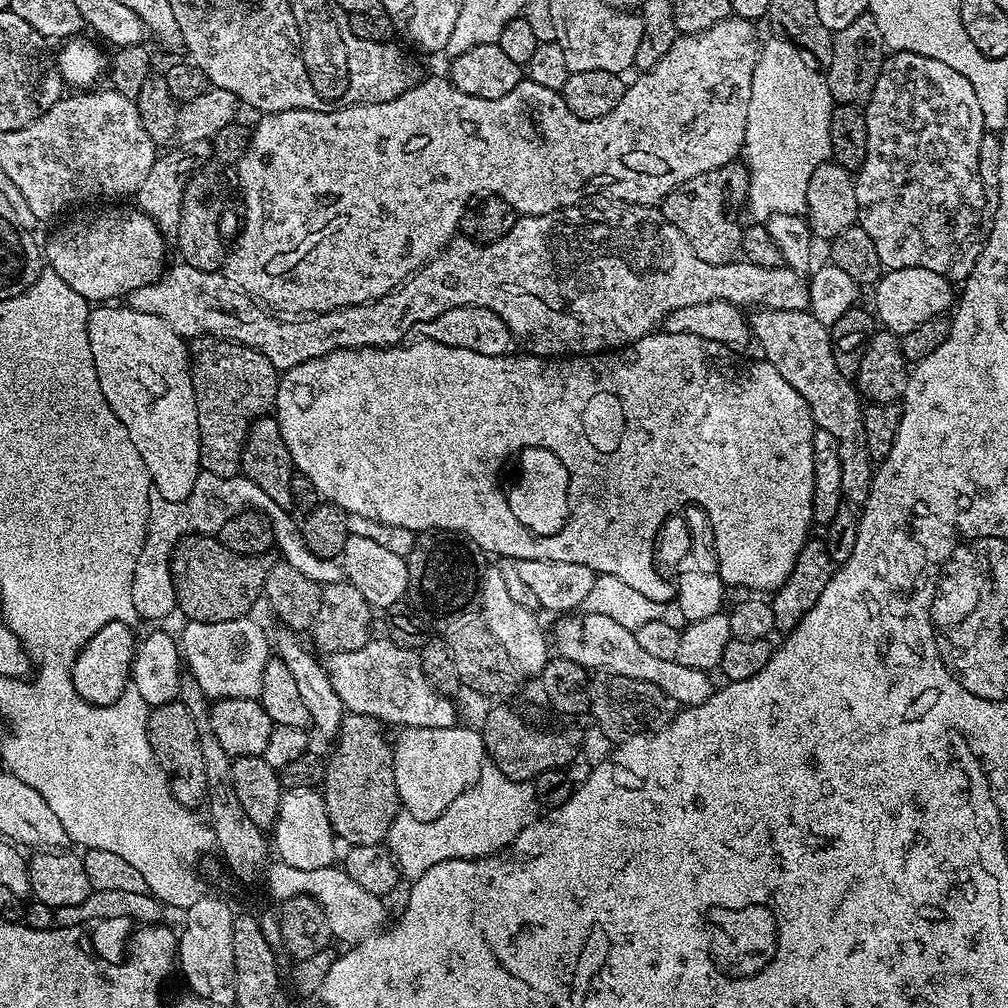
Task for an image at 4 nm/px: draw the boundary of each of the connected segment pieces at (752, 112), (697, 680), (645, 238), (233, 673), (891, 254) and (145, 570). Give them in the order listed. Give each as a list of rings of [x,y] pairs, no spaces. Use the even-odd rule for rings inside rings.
[[[779,39],[765,44],[763,41],[754,66],[754,82],[750,82],[750,110],[746,114],[742,160],[748,166],[746,208],[752,211],[751,219],[756,222],[767,222],[778,214],[801,215],[806,209],[806,186],[810,186],[810,176],[818,166],[829,163],[832,155],[830,122],[834,101],[825,73],[813,66],[791,40]]]
[[[581,611],[579,614],[565,615],[561,620],[564,621],[556,628],[556,640],[554,636],[555,651],[570,662],[578,662],[578,666],[596,674],[609,672],[622,678],[638,678],[638,682],[650,682],[650,686],[658,686],[662,694],[670,694],[678,706],[701,704],[713,694],[714,683],[708,672],[694,670],[694,666],[682,666],[677,659],[667,660],[650,655],[642,650],[633,629],[614,622],[614,618],[606,618],[606,614]]]
[[[623,202],[612,206],[616,208],[604,209],[584,207],[585,206],[569,206],[567,208],[559,208],[557,212],[551,212],[550,214],[520,216],[514,222],[514,226],[510,226],[510,234],[506,234],[502,238],[498,238],[489,244],[480,244],[476,240],[468,239],[468,237],[463,234],[457,234],[453,236],[452,241],[444,247],[443,250],[437,252],[424,267],[419,268],[419,270],[417,270],[413,276],[409,276],[399,288],[395,288],[393,292],[387,292],[382,298],[371,300],[369,304],[355,304],[354,306],[346,306],[345,308],[335,308],[329,312],[308,314],[303,318],[281,318],[279,315],[269,311],[265,305],[246,295],[242,289],[236,288],[231,284],[230,281],[225,278],[223,271],[207,272],[206,270],[198,270],[194,266],[190,266],[183,262],[176,262],[173,268],[171,265],[159,280],[150,282],[138,290],[129,292],[126,297],[126,304],[127,307],[133,308],[134,310],[142,310],[142,314],[154,314],[158,318],[162,318],[182,337],[191,338],[191,336],[208,335],[204,337],[215,338],[216,340],[228,340],[232,344],[250,346],[250,350],[258,350],[262,354],[266,354],[266,358],[270,358],[270,362],[277,370],[287,370],[294,366],[302,366],[302,362],[310,362],[311,360],[317,360],[323,356],[329,356],[330,353],[337,352],[343,348],[397,347],[397,345],[407,337],[404,335],[406,335],[411,328],[412,331],[419,329],[422,322],[430,322],[434,318],[446,314],[446,310],[454,310],[462,306],[482,306],[483,308],[494,310],[494,314],[498,314],[498,318],[502,318],[502,322],[506,322],[506,326],[512,332],[513,337],[515,337],[519,343],[521,340],[521,342],[528,347],[525,349],[527,349],[531,355],[547,356],[549,358],[595,356],[597,352],[610,352],[622,349],[626,345],[634,343],[638,338],[648,336],[650,333],[657,331],[657,329],[663,325],[666,317],[674,310],[682,310],[682,306],[698,306],[698,302],[725,300],[744,310],[748,310],[751,304],[760,304],[756,306],[759,306],[761,309],[773,308],[774,310],[798,310],[799,312],[803,312],[808,308],[808,303],[810,302],[808,280],[805,279],[801,273],[795,272],[793,268],[787,266],[782,268],[754,266],[743,258],[726,264],[702,262],[702,258],[698,258],[698,254],[694,254],[694,246],[690,246],[690,242],[686,242],[682,230],[678,230],[678,226],[666,222],[666,218],[660,212],[659,207],[645,206],[643,204],[625,204]]]
[[[252,618],[231,620],[230,622],[198,622],[188,620],[185,628],[178,632],[178,643],[183,663],[187,671],[202,686],[205,696],[213,701],[226,698],[246,698],[254,700],[262,690],[262,670],[270,658],[270,636],[267,636]]]
[[[892,52],[862,111],[866,118],[866,162],[854,176],[860,207],[858,227],[870,234],[885,269],[925,268],[947,273],[956,255],[957,260],[961,255],[960,247],[971,238],[986,203],[982,174],[978,174],[978,146],[982,146],[986,129],[974,86],[938,58]]]
[[[201,471],[194,490],[182,502],[166,502],[162,494],[153,491],[148,497],[148,537],[144,540],[142,550],[134,566],[134,610],[137,617],[143,620],[164,620],[171,612],[177,611],[174,582],[170,574],[172,552],[184,536],[211,536],[219,534],[222,526],[230,522],[240,512],[261,512],[267,516],[271,503],[266,502],[258,482],[250,482],[243,474],[219,476]]]

